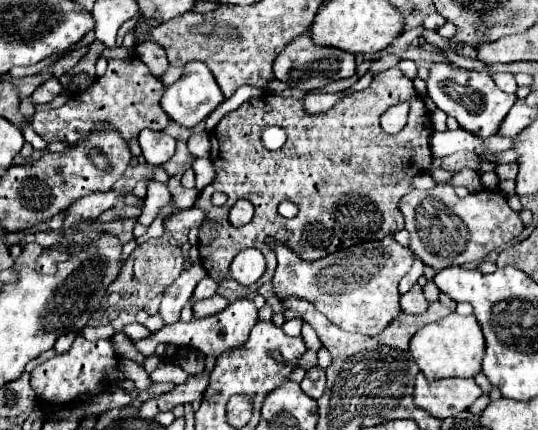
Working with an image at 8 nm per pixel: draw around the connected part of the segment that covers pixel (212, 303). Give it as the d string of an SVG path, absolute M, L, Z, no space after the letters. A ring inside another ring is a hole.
M215 294L213 298L197 300L197 302L193 304L193 316L195 316L195 318L203 318L203 316L207 316L207 314L215 314L215 312L227 308L227 306L229 306L229 302L227 302L225 298L221 298L219 294Z

